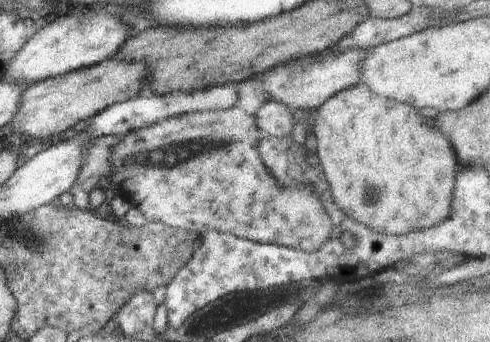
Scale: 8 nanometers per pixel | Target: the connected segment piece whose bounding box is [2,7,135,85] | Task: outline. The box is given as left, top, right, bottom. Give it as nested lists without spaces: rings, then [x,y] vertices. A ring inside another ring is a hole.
[[[91,7],[87,10],[75,8],[76,14],[58,16],[31,37],[22,46],[18,56],[10,60],[2,77],[14,82],[34,84],[35,82],[60,76],[84,67],[119,56],[120,48],[135,35],[135,28],[130,28],[118,12],[103,7]]]

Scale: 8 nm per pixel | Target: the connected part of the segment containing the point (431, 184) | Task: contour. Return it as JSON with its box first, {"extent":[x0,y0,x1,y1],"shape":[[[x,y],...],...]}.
{"extent":[313,83,458,236],"shape":[[[358,83],[316,108],[313,131],[331,195],[346,216],[388,236],[450,218],[458,158],[450,142],[426,126],[412,106],[378,96],[366,83]]]}

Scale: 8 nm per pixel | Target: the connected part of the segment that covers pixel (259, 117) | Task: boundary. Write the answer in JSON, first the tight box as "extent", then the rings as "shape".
{"extent":[256,101,295,138],"shape":[[[266,101],[256,110],[256,124],[265,136],[282,138],[291,136],[295,125],[292,111],[278,102]]]}

